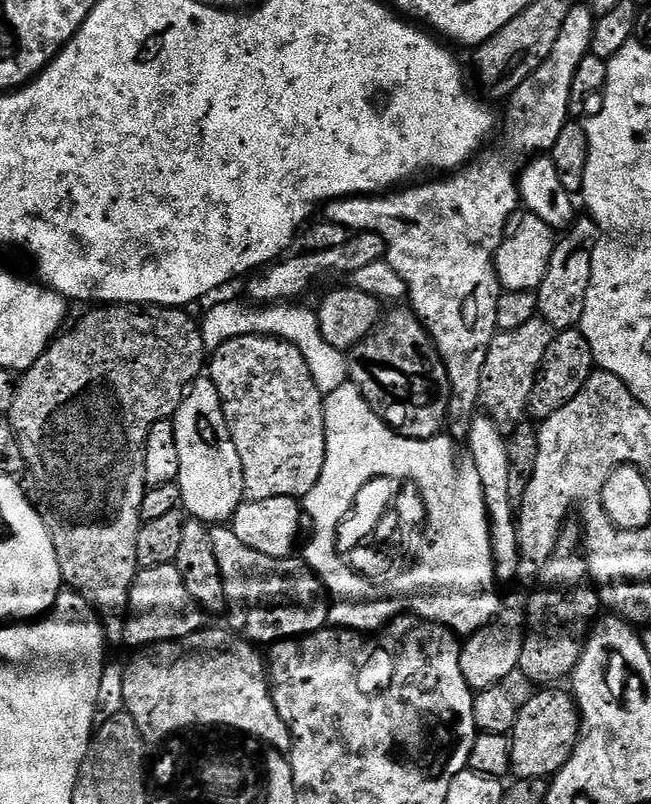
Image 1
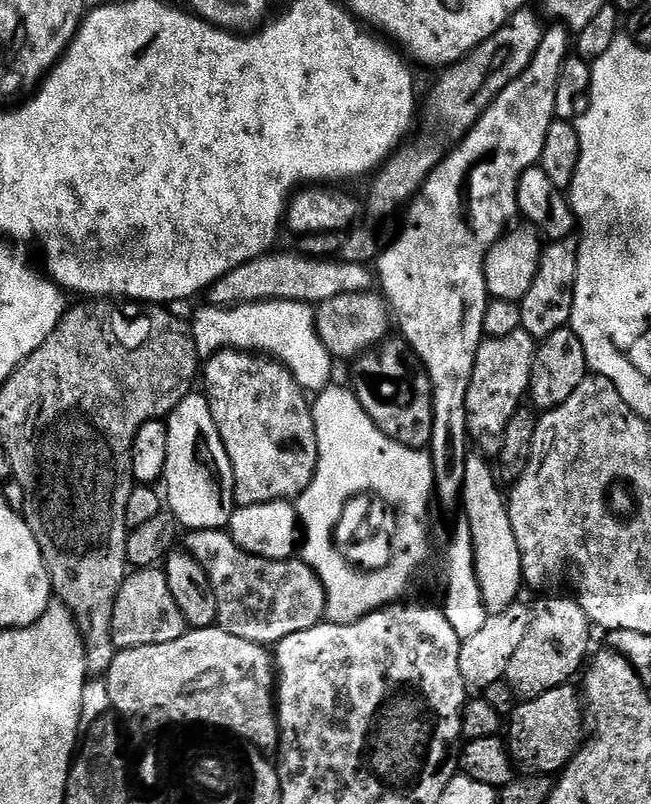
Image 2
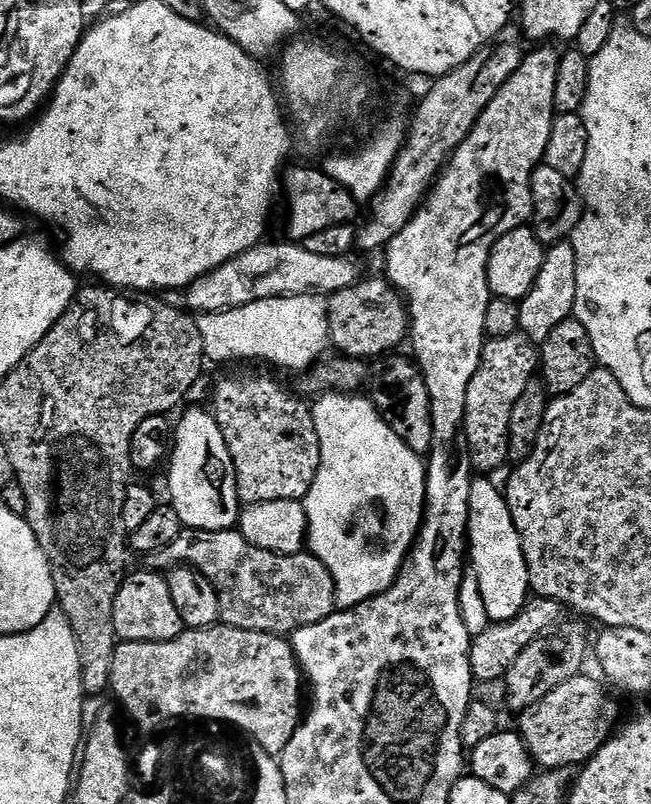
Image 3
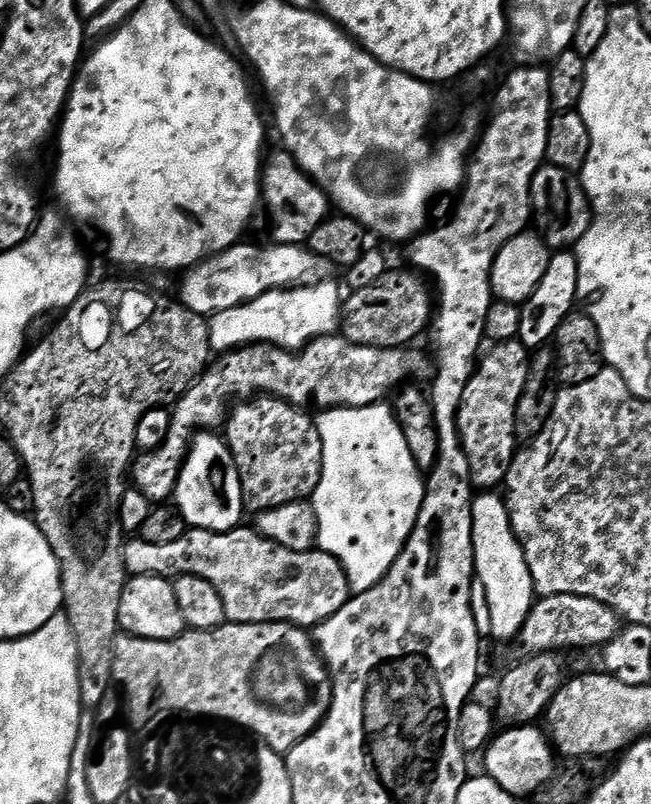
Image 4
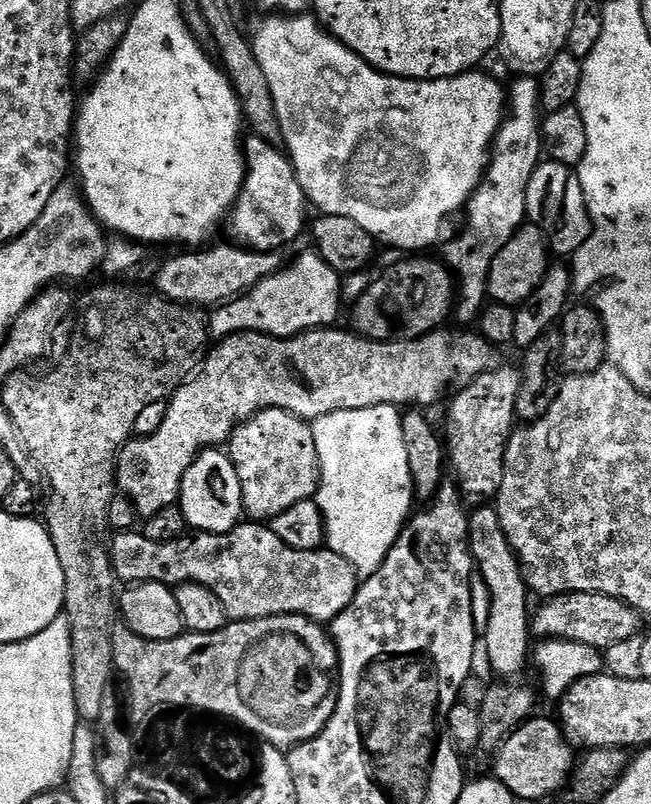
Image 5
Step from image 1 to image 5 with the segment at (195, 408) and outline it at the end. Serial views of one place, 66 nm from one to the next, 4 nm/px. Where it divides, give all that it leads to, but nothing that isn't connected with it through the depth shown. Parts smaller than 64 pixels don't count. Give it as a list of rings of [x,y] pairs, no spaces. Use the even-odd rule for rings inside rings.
[[[204,450],[196,461],[186,470],[180,487],[180,508],[188,519],[189,529],[196,532],[232,531],[241,523],[244,503],[242,502],[242,486],[238,482],[238,474],[234,470],[232,460],[224,450]]]

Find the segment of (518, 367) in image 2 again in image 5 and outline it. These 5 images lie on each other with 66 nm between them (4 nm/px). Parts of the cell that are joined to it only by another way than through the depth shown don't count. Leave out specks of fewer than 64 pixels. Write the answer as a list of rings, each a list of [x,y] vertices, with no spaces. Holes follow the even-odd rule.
[[[493,366],[471,384],[463,385],[455,393],[448,408],[448,425],[442,428],[442,440],[446,445],[450,468],[456,471],[455,479],[461,493],[473,492],[476,496],[488,496],[499,492],[504,473],[504,455],[508,440],[514,431],[516,395],[520,389],[521,373],[512,368]]]

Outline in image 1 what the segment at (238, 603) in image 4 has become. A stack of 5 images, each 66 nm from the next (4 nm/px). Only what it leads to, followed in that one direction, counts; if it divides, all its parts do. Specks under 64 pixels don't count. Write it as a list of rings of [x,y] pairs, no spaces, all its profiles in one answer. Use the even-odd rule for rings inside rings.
[[[230,526],[211,529],[214,558],[222,570],[227,627],[253,645],[271,646],[282,640],[303,638],[329,623],[330,597],[321,577],[300,558],[270,558],[250,550]]]

